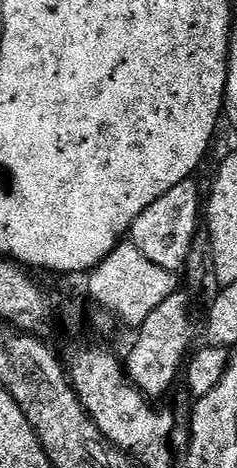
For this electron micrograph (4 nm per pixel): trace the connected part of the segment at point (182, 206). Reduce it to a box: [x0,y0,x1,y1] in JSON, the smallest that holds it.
[129,178,201,273]

